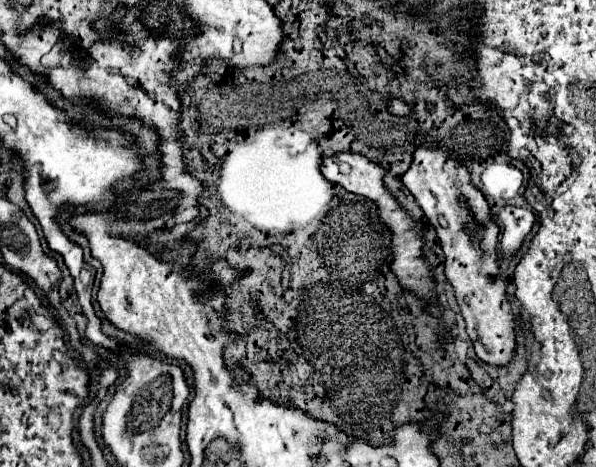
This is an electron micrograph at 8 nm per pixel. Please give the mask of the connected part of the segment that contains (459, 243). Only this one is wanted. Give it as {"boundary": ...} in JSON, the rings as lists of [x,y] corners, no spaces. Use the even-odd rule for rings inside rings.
{"boundary":[[[415,149],[411,169],[403,175],[403,183],[413,193],[415,201],[427,215],[429,223],[435,227],[441,247],[445,253],[445,277],[455,289],[455,297],[461,309],[463,319],[467,321],[467,333],[473,341],[475,353],[481,361],[491,365],[507,365],[513,357],[513,323],[515,317],[505,299],[505,283],[499,279],[497,265],[497,233],[499,227],[485,217],[487,207],[481,191],[475,189],[469,181],[469,171],[449,159],[443,151]],[[453,195],[473,199],[473,207],[467,207],[467,201],[455,201]],[[477,203],[483,203],[483,209],[477,209]]]}

